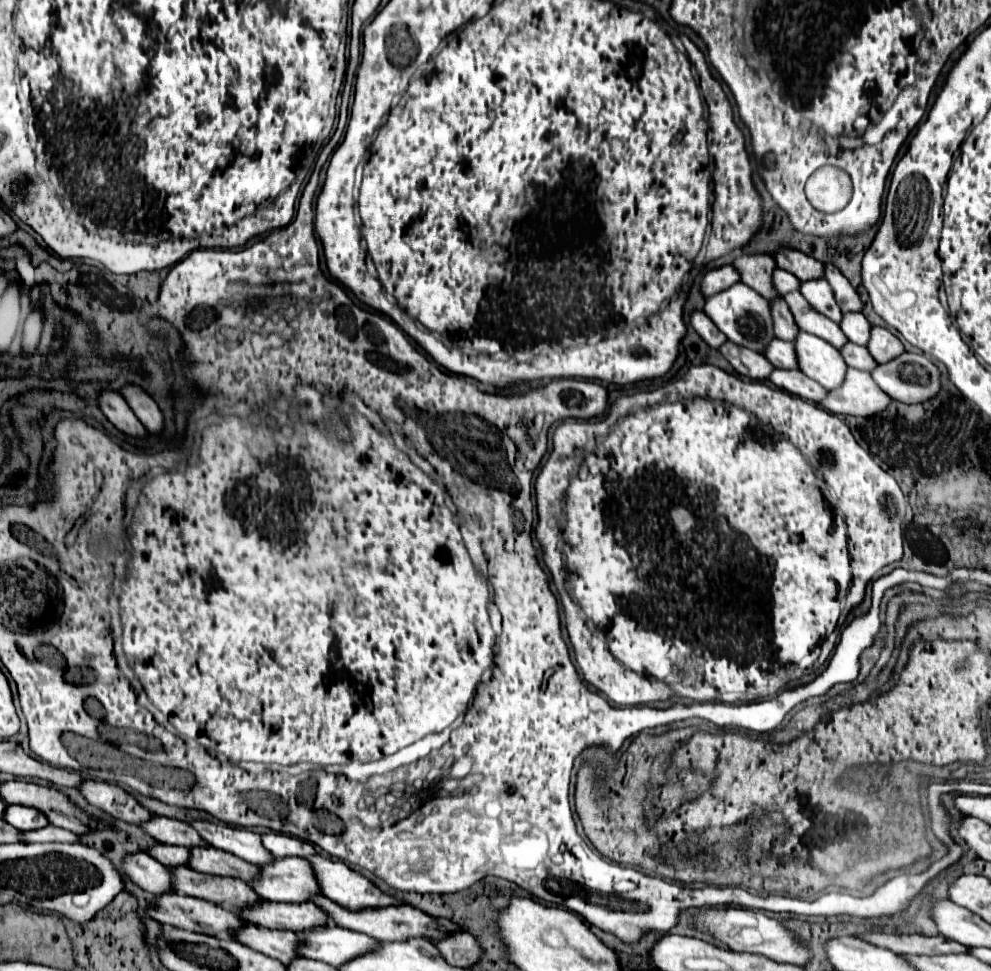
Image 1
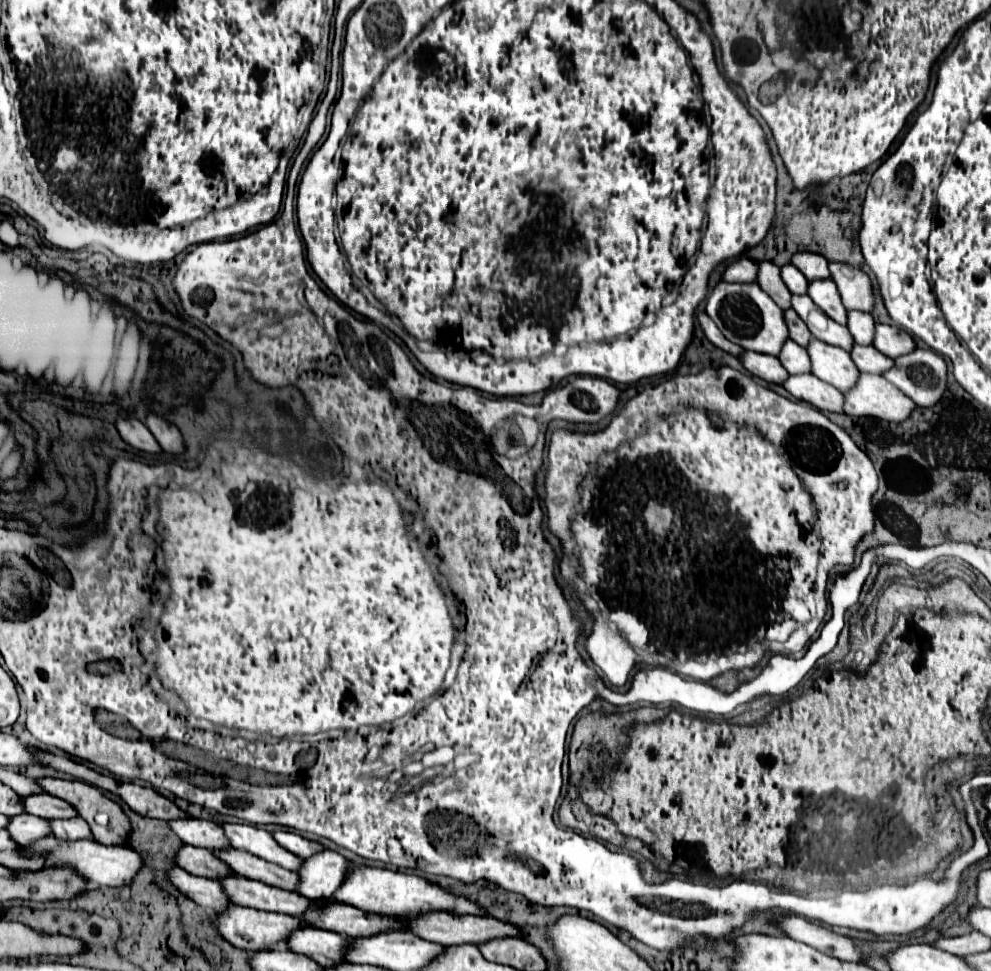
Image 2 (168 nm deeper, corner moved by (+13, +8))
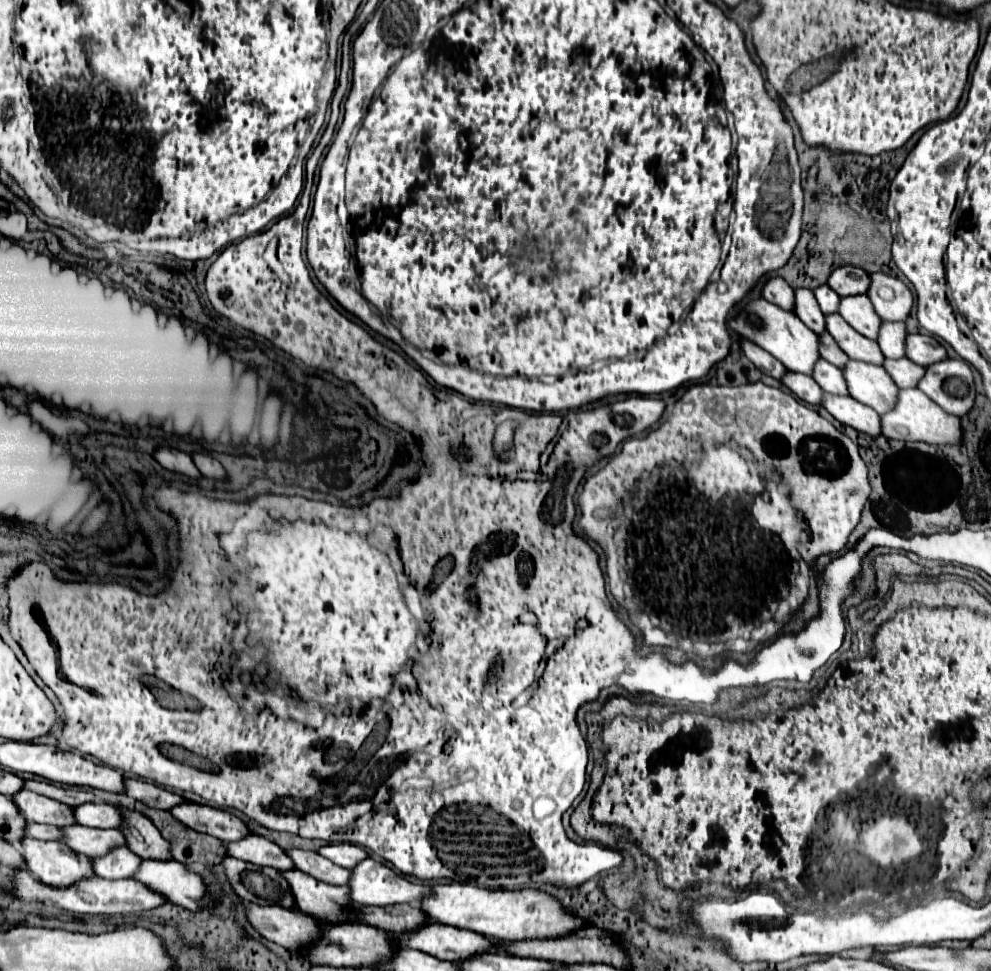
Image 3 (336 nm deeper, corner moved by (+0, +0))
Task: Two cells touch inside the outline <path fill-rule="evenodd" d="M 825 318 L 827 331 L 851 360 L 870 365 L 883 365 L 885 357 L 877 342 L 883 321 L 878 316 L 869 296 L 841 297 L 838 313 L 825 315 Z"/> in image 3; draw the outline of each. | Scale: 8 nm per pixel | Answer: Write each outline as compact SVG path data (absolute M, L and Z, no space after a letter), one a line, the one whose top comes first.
M869 296L841 297L838 313L856 332L862 334L862 337L877 340L883 321L878 316Z
M839 313L825 315L825 318L827 331L851 360L883 365L885 357L877 340L862 337Z

